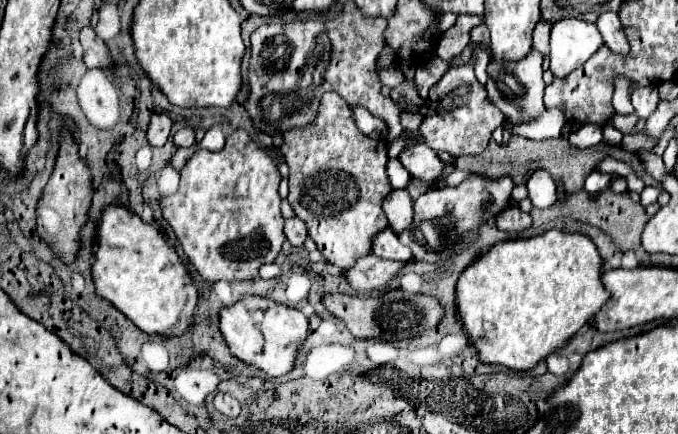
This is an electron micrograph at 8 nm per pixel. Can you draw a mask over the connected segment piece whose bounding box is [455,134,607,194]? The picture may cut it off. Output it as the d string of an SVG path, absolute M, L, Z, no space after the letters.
M511 134L509 138L509 144L497 144L495 140L491 140L491 144L487 146L487 152L479 154L479 156L465 156L465 158L459 158L455 160L455 168L459 170L465 170L465 172L471 172L471 174L485 174L489 178L499 178L499 176L511 176L515 186L521 186L521 184L527 184L527 180L531 178L533 172L537 170L545 170L551 174L553 182L559 184L563 182L563 192L567 190L567 194L575 194L579 190L583 190L583 182L585 178L593 172L593 168L607 156L601 154L601 158L595 158L593 156L593 148L585 148L585 150L577 150L577 148L571 148L567 144L567 140L563 140L563 148L559 150L557 148L557 142L559 138L553 138L553 140L529 140L529 138L523 138L519 134Z

